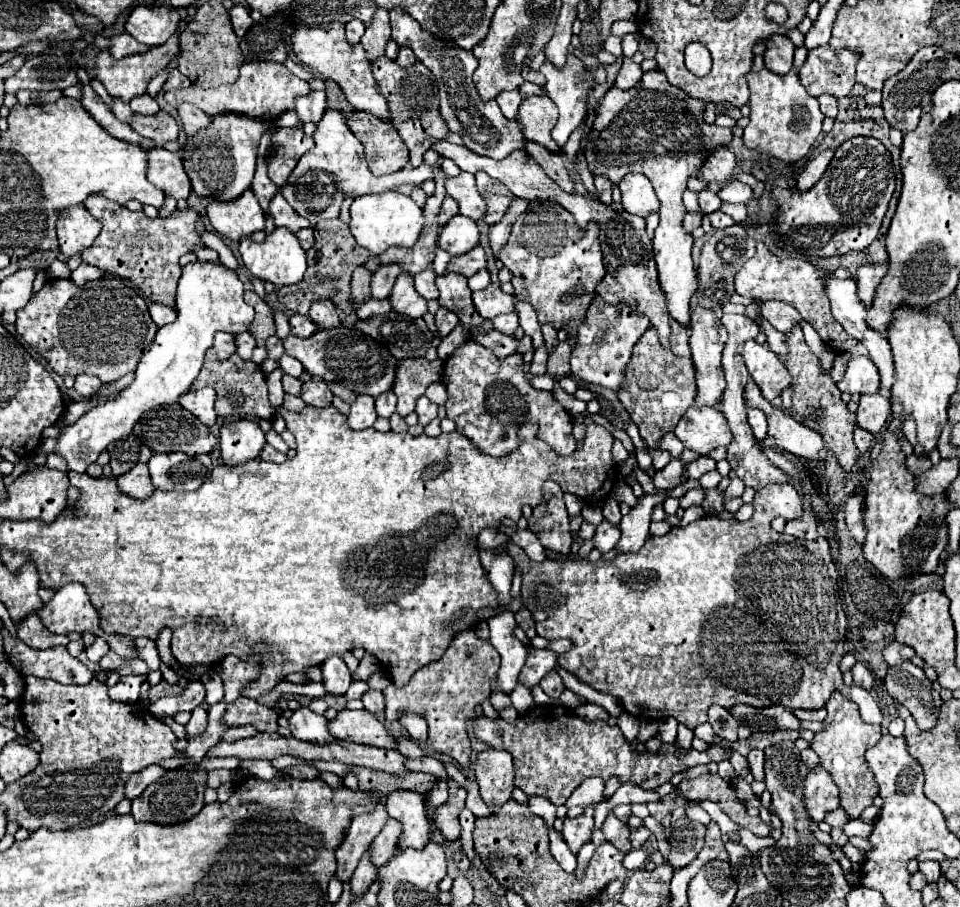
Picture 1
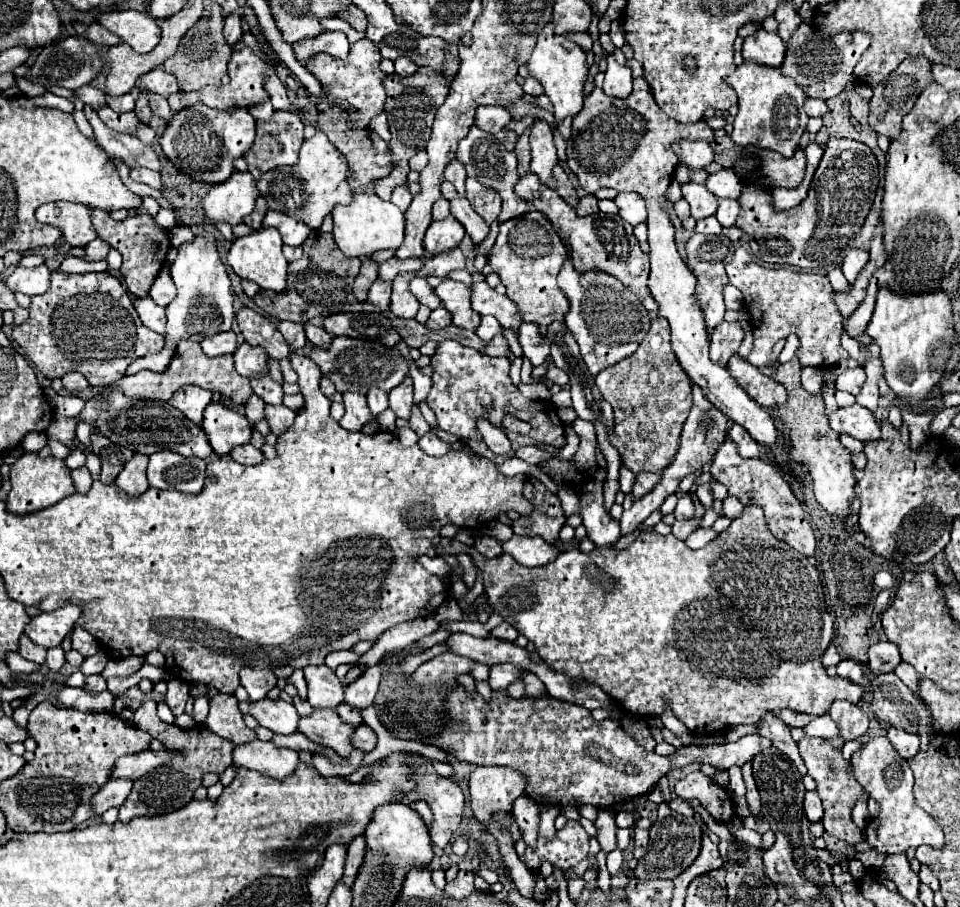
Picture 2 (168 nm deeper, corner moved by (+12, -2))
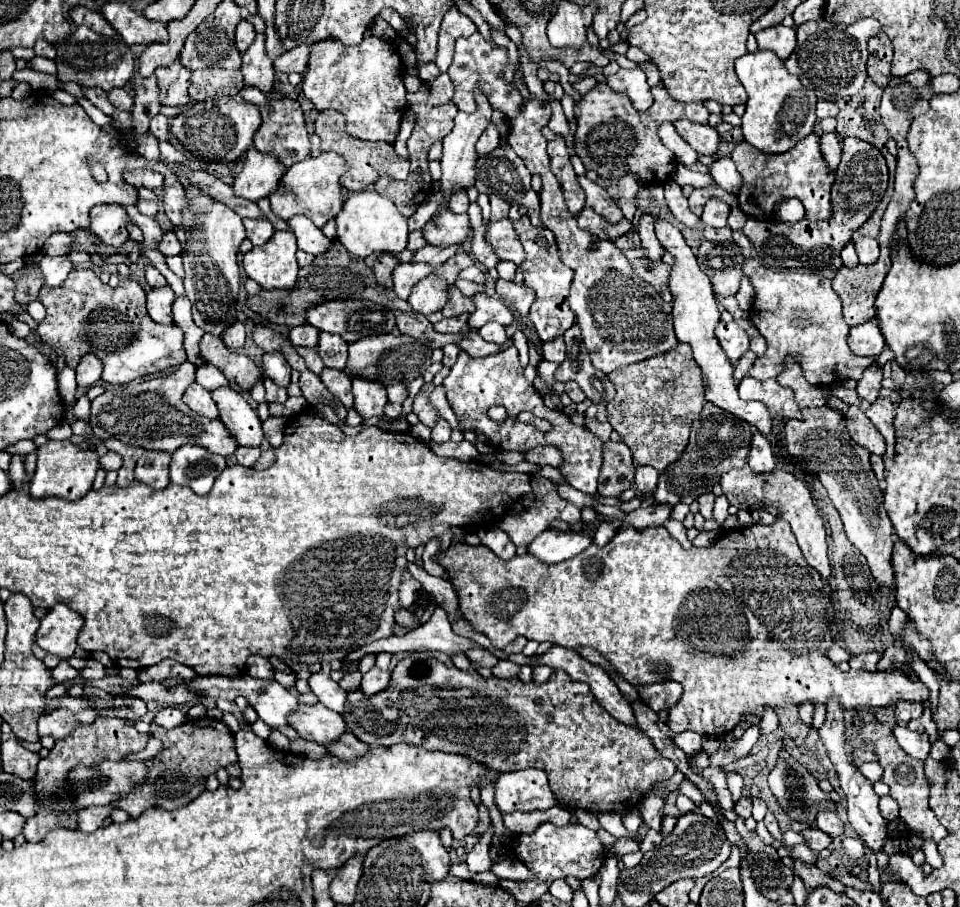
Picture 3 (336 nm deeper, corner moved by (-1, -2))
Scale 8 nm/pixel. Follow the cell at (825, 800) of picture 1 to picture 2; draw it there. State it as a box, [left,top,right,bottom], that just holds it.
[804,791,822,821]

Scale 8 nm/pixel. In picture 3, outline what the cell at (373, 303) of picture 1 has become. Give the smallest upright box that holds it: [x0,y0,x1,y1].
[393,263,433,299]

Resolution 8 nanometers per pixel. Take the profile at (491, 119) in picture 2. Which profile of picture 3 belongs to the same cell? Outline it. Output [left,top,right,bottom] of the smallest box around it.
[475,123,499,157]

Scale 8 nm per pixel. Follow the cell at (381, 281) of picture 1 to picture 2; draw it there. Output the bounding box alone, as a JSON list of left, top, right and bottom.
[378,259,422,281]

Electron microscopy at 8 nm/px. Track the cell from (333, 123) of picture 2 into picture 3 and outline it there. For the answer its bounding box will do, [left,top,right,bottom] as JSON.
[315,111,409,191]

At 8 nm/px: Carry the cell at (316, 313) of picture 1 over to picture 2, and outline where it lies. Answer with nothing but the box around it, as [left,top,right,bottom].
[304,321,332,349]

